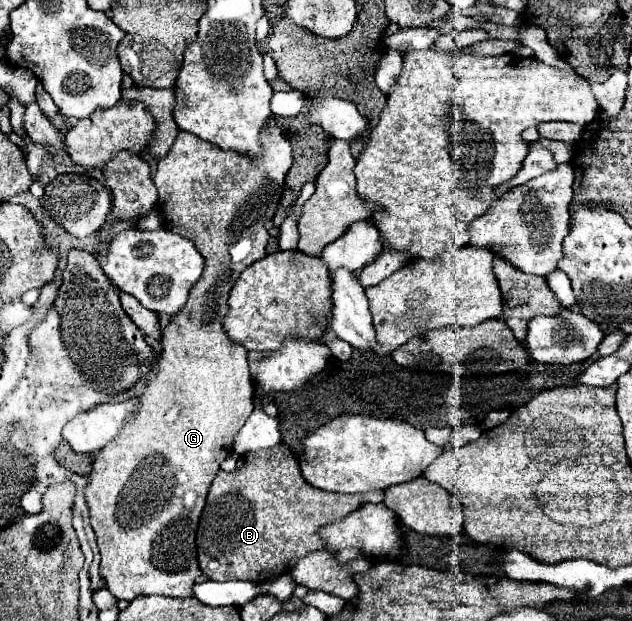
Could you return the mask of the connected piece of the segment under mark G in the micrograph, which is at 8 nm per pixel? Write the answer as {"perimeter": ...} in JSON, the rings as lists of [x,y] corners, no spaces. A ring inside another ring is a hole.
{"perimeter":[[[270,122],[270,128],[264,126],[260,132],[260,144],[262,144],[262,158],[260,160],[250,160],[244,158],[236,152],[224,152],[218,146],[212,146],[210,142],[202,142],[198,136],[190,134],[190,132],[180,132],[176,142],[172,144],[172,148],[168,150],[168,154],[158,160],[158,170],[154,174],[154,184],[158,188],[158,210],[164,214],[164,226],[188,240],[194,242],[194,246],[198,248],[198,252],[204,256],[204,274],[200,278],[200,282],[196,282],[196,286],[190,290],[188,302],[184,306],[184,310],[180,310],[180,314],[176,314],[172,318],[172,322],[162,330],[162,356],[158,362],[158,374],[152,382],[148,382],[148,386],[144,388],[144,394],[140,396],[140,410],[138,414],[132,418],[132,422],[128,422],[124,426],[124,430],[104,448],[94,456],[94,464],[92,464],[92,472],[88,474],[88,484],[84,488],[84,498],[90,510],[90,526],[94,528],[96,534],[96,542],[98,542],[98,550],[102,554],[102,562],[100,562],[100,576],[106,582],[106,588],[118,598],[118,600],[132,600],[136,596],[142,594],[162,594],[162,596],[172,596],[172,598],[184,598],[184,596],[192,596],[192,584],[196,582],[196,578],[200,576],[200,568],[196,562],[196,546],[194,546],[194,538],[196,538],[196,528],[198,528],[198,518],[202,514],[202,508],[206,504],[206,494],[208,488],[212,484],[212,480],[216,478],[222,460],[226,460],[230,456],[232,442],[234,442],[234,434],[244,426],[244,422],[248,420],[248,416],[254,410],[252,404],[252,396],[254,396],[254,388],[252,388],[252,380],[250,380],[250,370],[248,370],[248,360],[246,354],[248,350],[238,344],[232,342],[228,338],[228,334],[222,328],[222,320],[228,314],[228,294],[232,290],[232,286],[236,284],[236,280],[240,278],[242,270],[248,268],[252,262],[260,260],[266,256],[266,244],[268,244],[268,230],[266,224],[270,224],[270,220],[274,218],[276,206],[278,206],[278,198],[280,192],[284,188],[284,176],[292,166],[292,146],[290,142],[282,136],[282,130],[276,122]]]}

